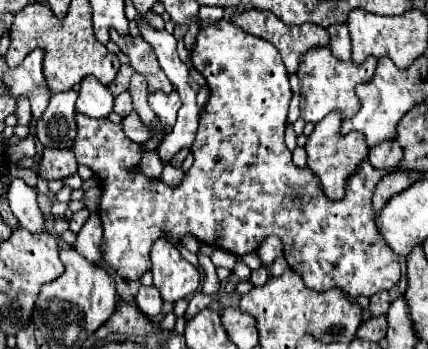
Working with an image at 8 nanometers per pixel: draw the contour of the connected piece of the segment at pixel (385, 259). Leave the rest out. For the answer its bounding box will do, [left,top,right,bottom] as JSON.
[73,19,401,297]

